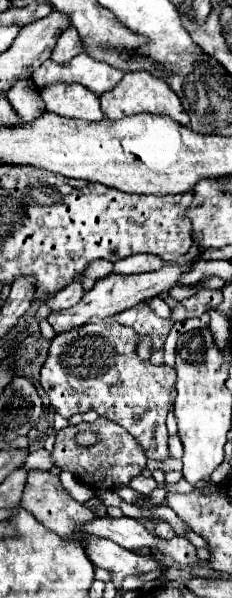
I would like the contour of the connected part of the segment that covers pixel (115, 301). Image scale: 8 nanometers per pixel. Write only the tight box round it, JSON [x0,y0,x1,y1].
[48,264,192,332]

